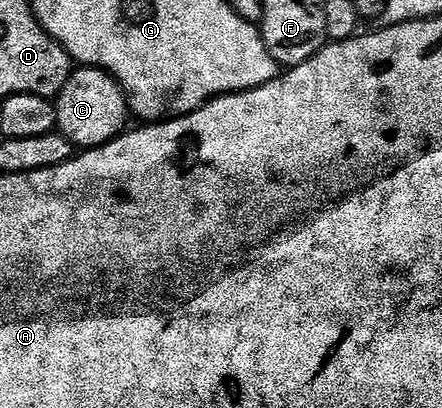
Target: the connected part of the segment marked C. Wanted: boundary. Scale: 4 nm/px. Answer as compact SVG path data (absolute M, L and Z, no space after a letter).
M78 67L69 75L67 86L55 97L57 109L57 127L60 132L81 150L98 148L111 142L126 131L125 119L130 119L129 104L125 100L125 91L110 72L101 68Z

